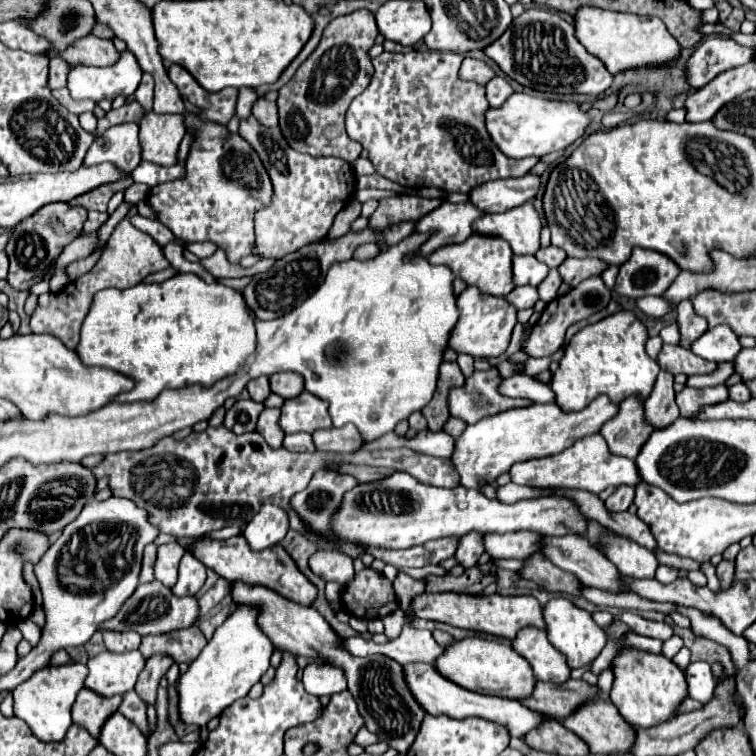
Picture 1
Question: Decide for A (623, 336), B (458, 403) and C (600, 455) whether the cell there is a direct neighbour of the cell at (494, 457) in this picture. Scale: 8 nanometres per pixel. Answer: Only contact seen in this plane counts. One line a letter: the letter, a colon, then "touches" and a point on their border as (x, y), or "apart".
A: touches (587, 405)
B: touches (500, 411)
C: touches (551, 455)

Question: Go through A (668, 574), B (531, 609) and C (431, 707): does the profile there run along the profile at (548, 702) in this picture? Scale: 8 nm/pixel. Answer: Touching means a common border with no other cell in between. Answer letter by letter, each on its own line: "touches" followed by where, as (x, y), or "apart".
A: apart
B: apart
C: touches (531, 709)

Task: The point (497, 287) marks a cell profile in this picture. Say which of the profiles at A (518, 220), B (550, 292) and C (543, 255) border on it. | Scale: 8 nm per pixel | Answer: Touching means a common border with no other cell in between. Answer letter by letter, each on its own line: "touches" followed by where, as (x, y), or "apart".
A: touches (498, 237)
B: apart
C: apart

